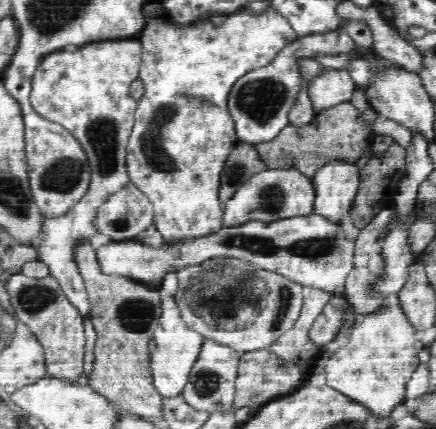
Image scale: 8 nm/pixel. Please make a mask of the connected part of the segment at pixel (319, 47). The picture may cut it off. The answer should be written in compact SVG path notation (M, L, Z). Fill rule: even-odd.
M341 28L327 33L299 35L296 40L288 43L286 47L277 52L270 64L254 68L240 77L232 87L228 96L228 110L235 122L237 139L242 143L251 145L274 140L281 130L290 126L288 114L298 100L302 88L302 75L300 74L300 60L313 58L316 54L328 56L342 55L344 53L362 53L366 61L375 63L381 58L377 49L365 50L359 48L355 40L351 39Z

